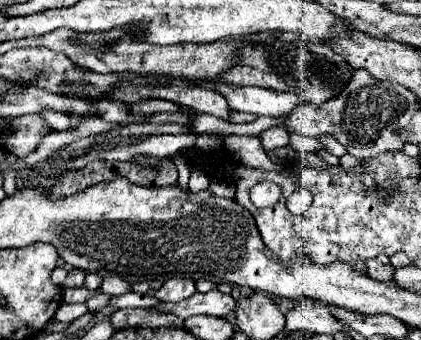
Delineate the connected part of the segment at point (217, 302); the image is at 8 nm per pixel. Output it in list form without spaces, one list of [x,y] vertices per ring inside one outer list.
[[[211,290],[207,294],[195,292],[189,300],[177,302],[177,304],[159,304],[151,306],[151,310],[161,310],[161,312],[171,312],[181,316],[183,320],[193,316],[193,314],[207,314],[207,316],[219,316],[225,318],[235,310],[235,300],[231,294],[223,294],[219,290]]]

